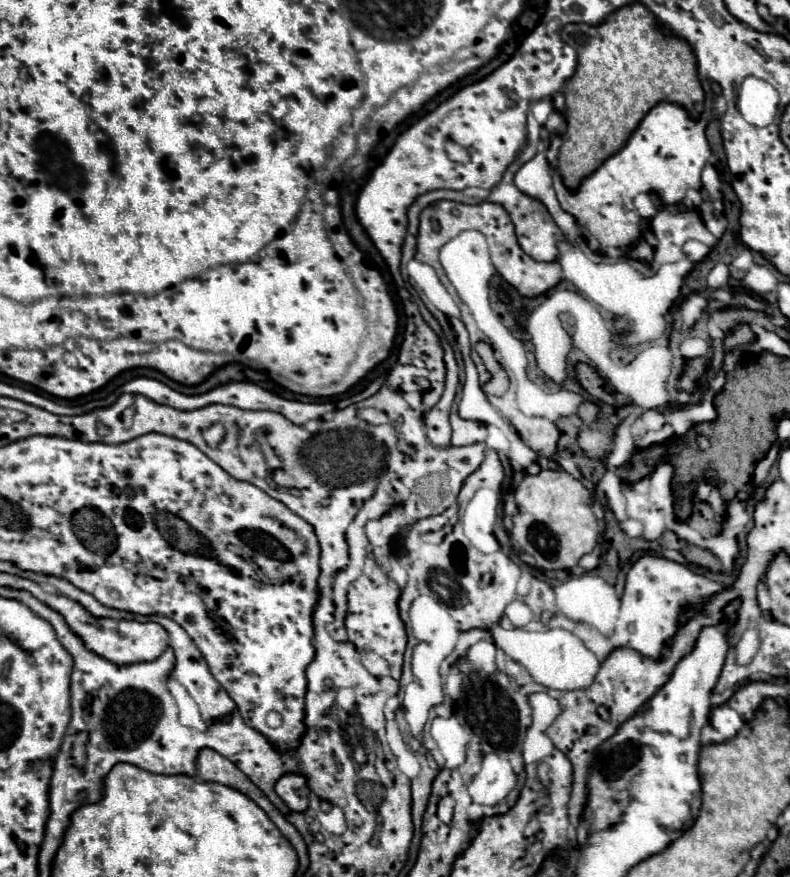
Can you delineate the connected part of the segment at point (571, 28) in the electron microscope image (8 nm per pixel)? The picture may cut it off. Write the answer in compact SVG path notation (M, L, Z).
M641 2L621 6L611 12L601 24L567 24L561 28L561 38L577 50L577 70L565 82L565 132L561 134L563 144L559 148L559 172L565 186L577 188L577 184L591 174L603 160L619 152L631 132L637 128L641 118L659 102L673 102L687 108L693 116L703 110L703 88L697 74L697 58L687 40L675 36L661 24L657 24L653 12Z

